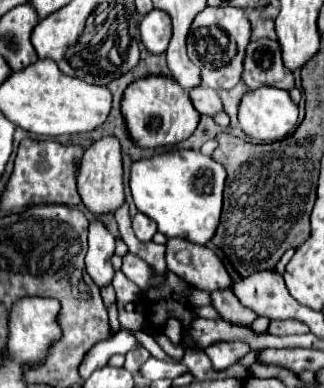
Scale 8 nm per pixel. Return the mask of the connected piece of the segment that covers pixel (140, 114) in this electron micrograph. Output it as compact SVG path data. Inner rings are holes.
M149 76L149 78L133 82L125 90L121 110L123 110L129 136L135 140L139 148L157 148L157 146L177 144L181 140L187 140L199 124L199 112L191 104L189 94L173 78L165 78L165 76ZM155 118L159 120L157 128L151 124Z

